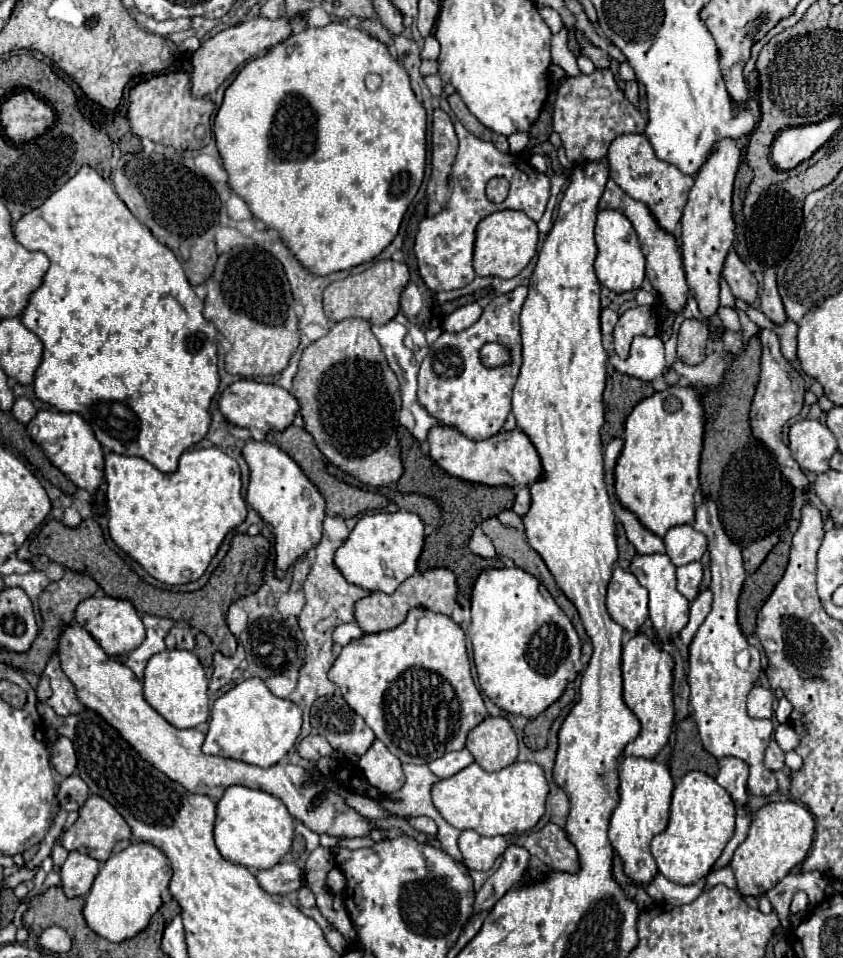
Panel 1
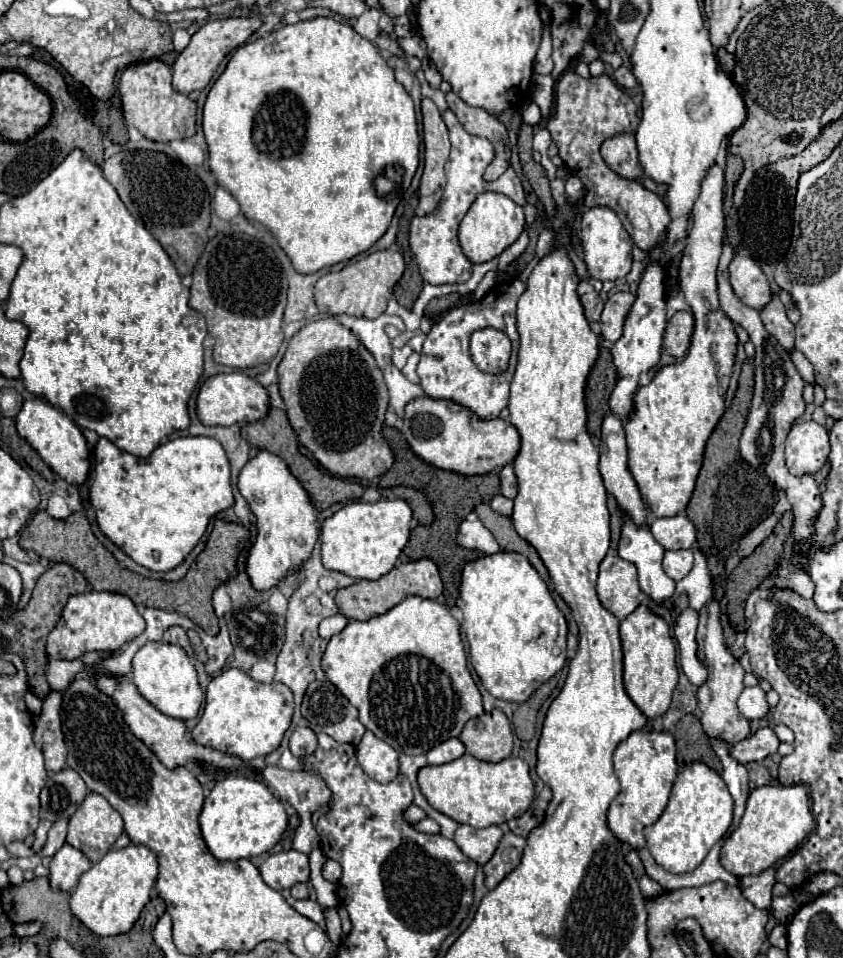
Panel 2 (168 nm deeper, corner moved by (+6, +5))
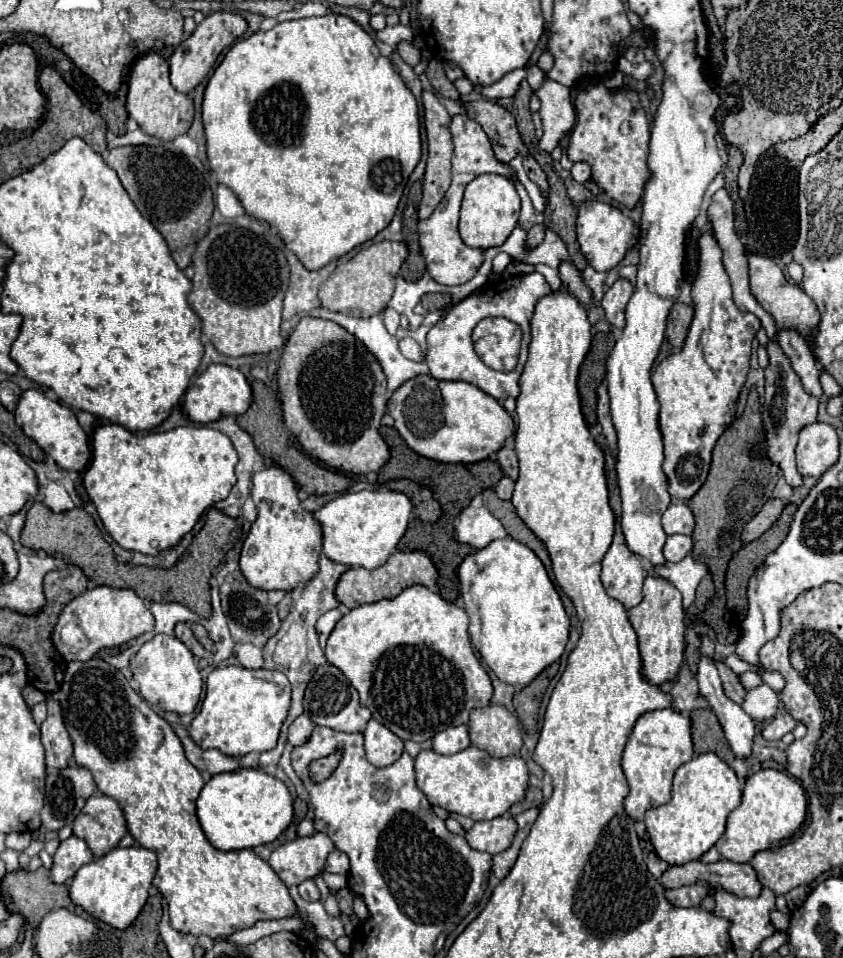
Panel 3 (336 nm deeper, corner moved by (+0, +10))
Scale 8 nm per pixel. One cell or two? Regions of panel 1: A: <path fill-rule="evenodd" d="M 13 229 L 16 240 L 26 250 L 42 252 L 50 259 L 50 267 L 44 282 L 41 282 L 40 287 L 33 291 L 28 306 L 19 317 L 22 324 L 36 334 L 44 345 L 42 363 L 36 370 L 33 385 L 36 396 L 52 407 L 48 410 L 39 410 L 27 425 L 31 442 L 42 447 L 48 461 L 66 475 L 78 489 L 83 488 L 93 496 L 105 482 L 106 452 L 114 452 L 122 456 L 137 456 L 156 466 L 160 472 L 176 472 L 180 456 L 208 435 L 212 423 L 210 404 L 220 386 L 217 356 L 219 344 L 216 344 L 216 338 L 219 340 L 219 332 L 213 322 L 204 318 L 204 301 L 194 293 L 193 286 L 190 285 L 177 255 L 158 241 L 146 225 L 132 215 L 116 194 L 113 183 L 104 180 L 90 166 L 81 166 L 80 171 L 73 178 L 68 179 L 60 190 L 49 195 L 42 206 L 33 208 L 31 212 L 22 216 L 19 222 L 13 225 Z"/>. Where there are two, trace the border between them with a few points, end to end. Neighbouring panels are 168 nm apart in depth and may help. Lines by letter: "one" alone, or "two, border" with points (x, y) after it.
A: two, border (52, 408), (78, 413), (91, 427), (95, 437), (106, 451)

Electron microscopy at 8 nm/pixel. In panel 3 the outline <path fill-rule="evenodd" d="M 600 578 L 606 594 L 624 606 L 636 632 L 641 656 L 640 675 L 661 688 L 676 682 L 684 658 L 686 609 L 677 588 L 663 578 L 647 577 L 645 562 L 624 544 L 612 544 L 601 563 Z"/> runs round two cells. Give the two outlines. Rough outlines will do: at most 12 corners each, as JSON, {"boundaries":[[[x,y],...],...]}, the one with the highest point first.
{"boundaries":[[[612,544],[601,563],[606,594],[630,611],[643,599],[645,562]],[[646,577],[642,602],[627,613],[642,678],[676,682],[684,658],[680,591]]]}

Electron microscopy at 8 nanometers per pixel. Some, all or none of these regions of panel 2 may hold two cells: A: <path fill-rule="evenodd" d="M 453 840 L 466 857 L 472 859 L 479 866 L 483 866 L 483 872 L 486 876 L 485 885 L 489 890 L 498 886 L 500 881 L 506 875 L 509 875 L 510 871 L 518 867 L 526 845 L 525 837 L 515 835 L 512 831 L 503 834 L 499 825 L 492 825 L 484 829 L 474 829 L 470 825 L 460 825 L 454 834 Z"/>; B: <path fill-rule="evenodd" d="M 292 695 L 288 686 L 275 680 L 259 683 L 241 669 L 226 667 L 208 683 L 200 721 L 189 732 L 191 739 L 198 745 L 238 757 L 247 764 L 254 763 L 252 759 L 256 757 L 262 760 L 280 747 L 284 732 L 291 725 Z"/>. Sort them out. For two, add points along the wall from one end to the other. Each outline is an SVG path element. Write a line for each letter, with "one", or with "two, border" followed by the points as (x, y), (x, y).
A: two, border (503, 834), (494, 852), (483, 866)
B: one

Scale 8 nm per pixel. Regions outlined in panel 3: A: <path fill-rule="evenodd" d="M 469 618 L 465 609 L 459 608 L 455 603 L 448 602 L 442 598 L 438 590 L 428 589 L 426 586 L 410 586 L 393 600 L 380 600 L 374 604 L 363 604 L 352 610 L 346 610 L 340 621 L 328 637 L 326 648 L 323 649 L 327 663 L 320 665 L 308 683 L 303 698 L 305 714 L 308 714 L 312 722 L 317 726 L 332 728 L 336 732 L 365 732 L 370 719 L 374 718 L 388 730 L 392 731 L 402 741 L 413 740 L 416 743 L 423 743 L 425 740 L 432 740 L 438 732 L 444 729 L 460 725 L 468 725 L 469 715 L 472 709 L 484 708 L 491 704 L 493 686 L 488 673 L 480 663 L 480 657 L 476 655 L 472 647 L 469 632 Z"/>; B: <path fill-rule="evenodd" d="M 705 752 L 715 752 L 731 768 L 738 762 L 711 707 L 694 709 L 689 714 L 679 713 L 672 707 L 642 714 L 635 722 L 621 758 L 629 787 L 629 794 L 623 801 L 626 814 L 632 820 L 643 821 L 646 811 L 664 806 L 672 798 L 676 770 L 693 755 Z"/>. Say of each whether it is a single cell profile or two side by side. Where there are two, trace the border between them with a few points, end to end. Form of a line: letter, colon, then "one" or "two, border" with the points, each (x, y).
A: two, border (327, 663), (335, 665), (343, 673), (357, 692), (359, 702), (369, 711), (372, 717)
B: two, border (688, 714), (692, 748), (695, 754)

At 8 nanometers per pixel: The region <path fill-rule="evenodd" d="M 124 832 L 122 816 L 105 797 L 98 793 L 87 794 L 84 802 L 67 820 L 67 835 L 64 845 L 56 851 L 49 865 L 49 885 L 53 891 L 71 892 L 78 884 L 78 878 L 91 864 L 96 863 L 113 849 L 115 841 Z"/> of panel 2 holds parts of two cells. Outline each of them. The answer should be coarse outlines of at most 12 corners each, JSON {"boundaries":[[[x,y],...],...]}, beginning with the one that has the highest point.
{"boundaries":[[[89,792],[65,842],[93,864],[123,832],[120,813]],[[64,842],[48,867],[53,891],[73,891],[91,861]]]}

